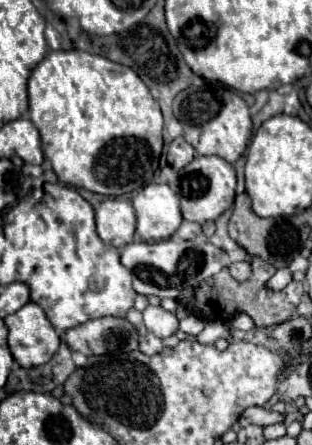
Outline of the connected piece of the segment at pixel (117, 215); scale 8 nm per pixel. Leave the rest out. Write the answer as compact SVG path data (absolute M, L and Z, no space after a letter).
M105 199L95 211L95 219L97 219L97 233L105 243L113 247L123 247L133 241L137 221L131 201Z

